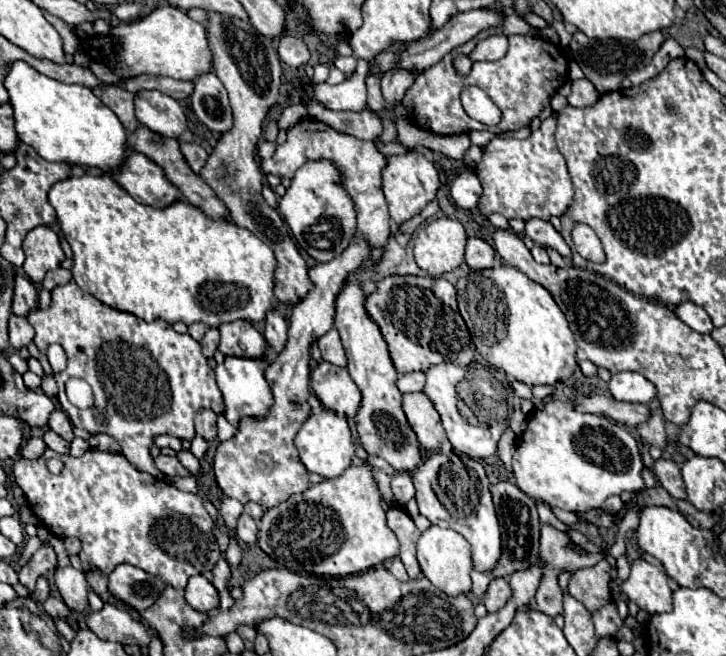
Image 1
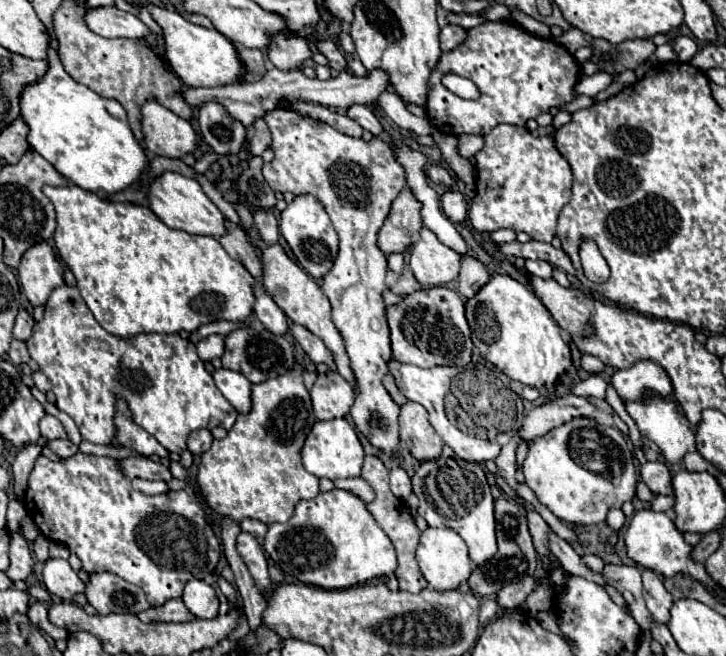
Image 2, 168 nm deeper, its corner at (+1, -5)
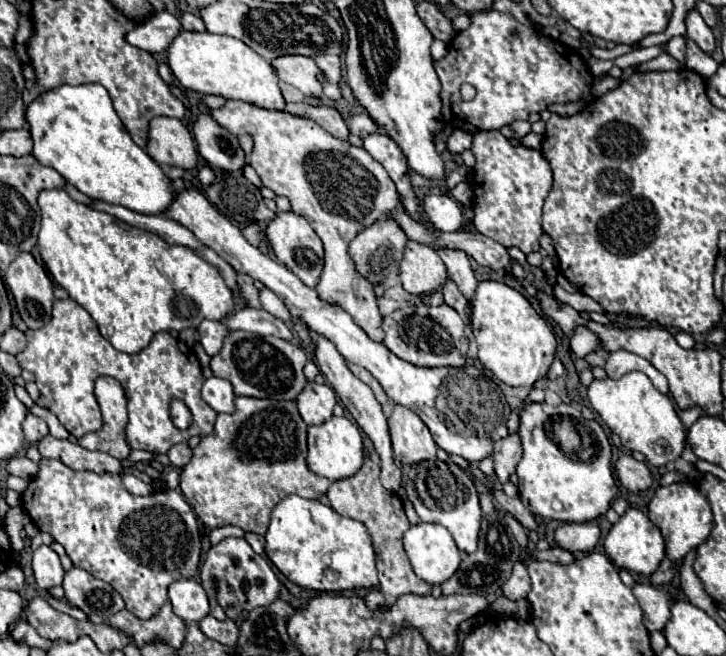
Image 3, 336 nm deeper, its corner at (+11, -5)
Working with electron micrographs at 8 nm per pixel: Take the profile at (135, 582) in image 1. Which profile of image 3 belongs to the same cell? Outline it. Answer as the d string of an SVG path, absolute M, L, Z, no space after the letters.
M73 567L65 573L63 589L65 599L87 615L95 613L103 619L109 619L117 611L125 609L123 597L109 583L93 577L91 573L79 567Z

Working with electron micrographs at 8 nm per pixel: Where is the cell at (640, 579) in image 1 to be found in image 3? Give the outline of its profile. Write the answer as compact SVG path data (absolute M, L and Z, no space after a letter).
M635 583L633 593L643 609L643 625L647 631L663 631L669 621L669 603L665 593L651 583Z

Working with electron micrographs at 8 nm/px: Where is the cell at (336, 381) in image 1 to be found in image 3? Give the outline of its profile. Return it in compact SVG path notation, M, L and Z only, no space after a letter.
M307 383L297 397L297 407L307 425L319 425L333 417L333 407L337 405L335 391L329 385Z

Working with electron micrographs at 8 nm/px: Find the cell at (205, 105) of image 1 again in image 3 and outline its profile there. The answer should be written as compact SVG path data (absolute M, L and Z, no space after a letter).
M201 113L193 125L193 137L201 157L219 169L239 171L245 167L245 153L233 133L221 127L209 113Z

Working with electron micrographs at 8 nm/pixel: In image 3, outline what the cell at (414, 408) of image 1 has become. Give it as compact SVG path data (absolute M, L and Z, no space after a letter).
M395 405L393 413L389 415L389 431L397 461L413 465L435 459L437 445L415 411L403 405Z

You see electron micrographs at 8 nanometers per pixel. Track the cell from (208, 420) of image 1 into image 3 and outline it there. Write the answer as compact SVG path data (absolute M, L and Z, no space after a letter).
M177 443L177 445L173 445L173 447L169 449L167 455L169 455L171 465L175 465L175 467L185 467L185 463L189 463L193 451L191 451L191 447L189 447L187 443Z

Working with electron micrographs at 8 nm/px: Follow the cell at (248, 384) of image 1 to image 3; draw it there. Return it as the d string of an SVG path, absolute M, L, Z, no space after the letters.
M209 377L203 383L203 399L217 411L217 413L233 413L235 411L235 393L233 385L221 377Z

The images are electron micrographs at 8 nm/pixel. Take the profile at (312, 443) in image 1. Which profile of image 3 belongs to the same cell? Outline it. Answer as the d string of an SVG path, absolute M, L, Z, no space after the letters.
M331 417L321 425L307 429L307 467L319 477L339 481L353 477L363 463L363 441L359 429L347 417Z

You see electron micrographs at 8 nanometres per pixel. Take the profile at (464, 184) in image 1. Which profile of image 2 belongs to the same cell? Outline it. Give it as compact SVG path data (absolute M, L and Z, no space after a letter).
M449 191L441 197L441 207L445 211L445 215L453 221L453 223L461 223L465 221L467 217L467 207L469 207L469 201L463 193L459 191Z

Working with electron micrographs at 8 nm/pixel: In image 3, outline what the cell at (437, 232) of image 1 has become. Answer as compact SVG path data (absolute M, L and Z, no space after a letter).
M411 239L405 245L405 255L399 269L403 289L413 295L433 293L447 281L445 263L435 249Z

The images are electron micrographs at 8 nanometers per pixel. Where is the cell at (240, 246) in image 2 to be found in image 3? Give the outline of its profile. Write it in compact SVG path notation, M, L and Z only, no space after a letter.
M239 273L239 275L237 275L237 281L239 281L239 287L241 287L241 293L243 293L243 297L245 297L247 307L259 309L259 307L261 307L261 305L259 305L259 291L257 291L257 287L253 285L253 279L251 279L249 275L245 275L245 273Z

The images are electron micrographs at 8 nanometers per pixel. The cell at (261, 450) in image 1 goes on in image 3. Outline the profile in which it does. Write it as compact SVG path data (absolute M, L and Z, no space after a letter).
M237 397L235 413L218 414L213 433L193 449L191 461L181 471L181 491L197 517L209 527L237 525L263 535L273 507L295 493L319 499L331 481L307 469L307 425L295 401Z

